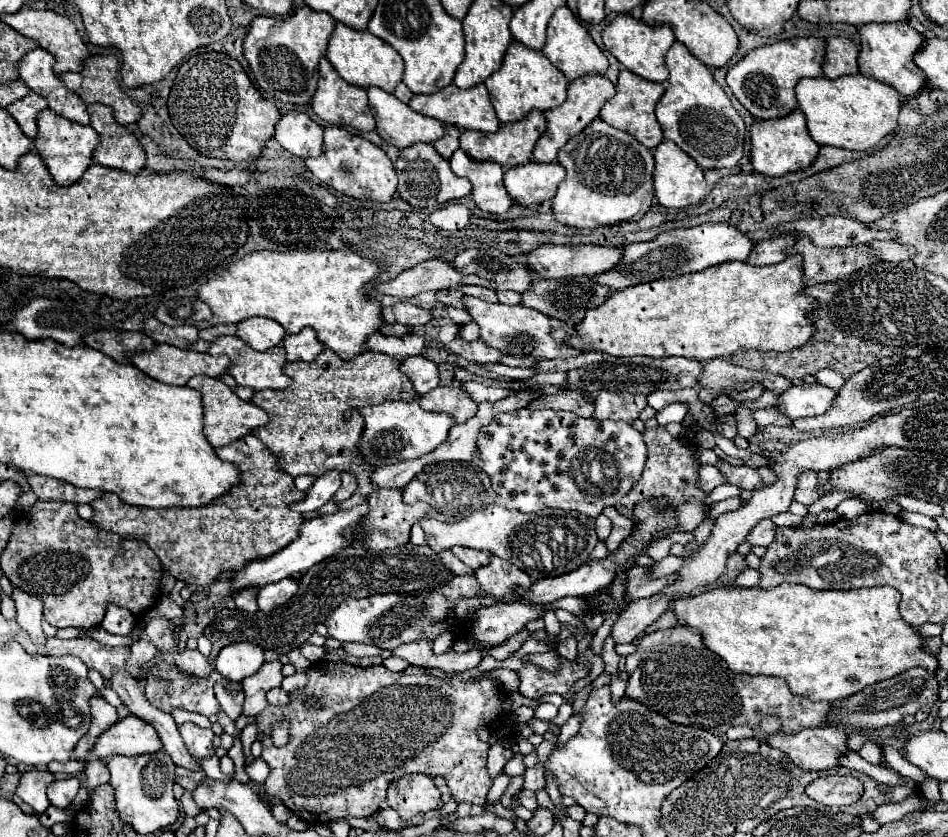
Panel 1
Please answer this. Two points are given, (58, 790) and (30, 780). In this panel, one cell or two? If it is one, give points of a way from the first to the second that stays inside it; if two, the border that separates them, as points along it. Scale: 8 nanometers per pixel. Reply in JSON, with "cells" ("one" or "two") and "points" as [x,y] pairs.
{"cells":"two","points":[[50,804],[46,792],[49,788],[49,785],[56,780]]}

